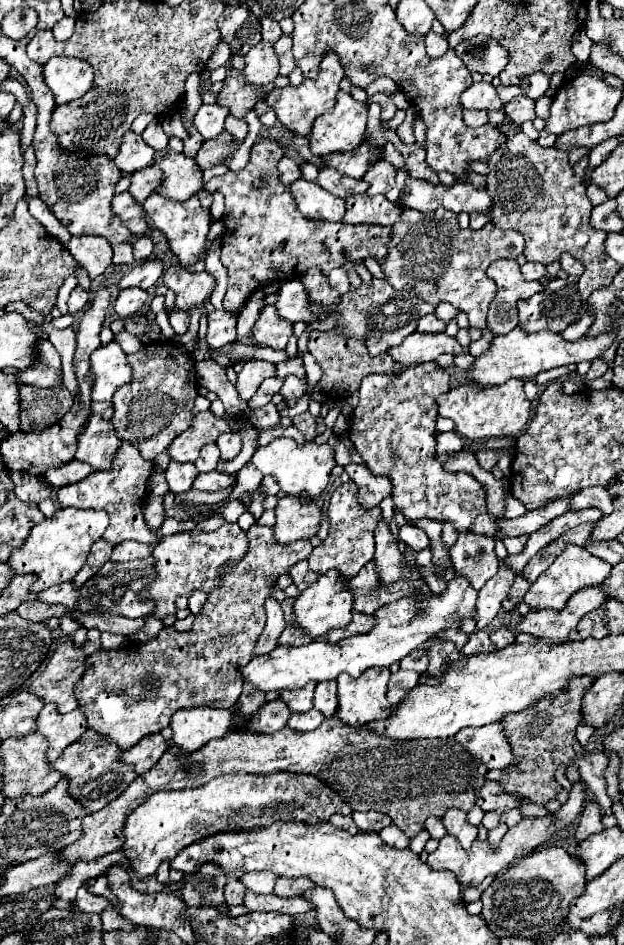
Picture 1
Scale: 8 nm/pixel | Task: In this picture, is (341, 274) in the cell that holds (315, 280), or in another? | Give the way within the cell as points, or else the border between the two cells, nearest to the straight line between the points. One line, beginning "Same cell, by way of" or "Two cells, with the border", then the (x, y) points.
Two cells, with the border (328, 276), (329, 283), (342, 296)

